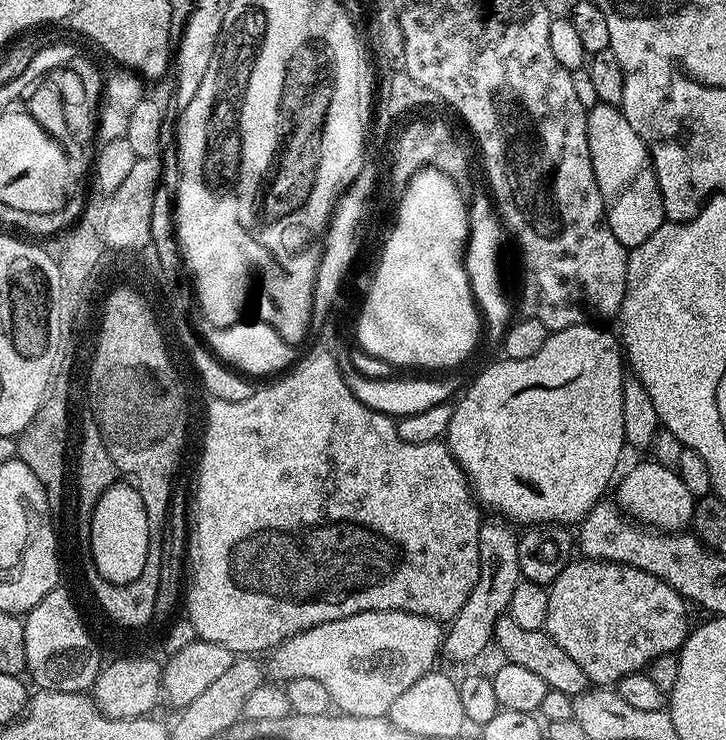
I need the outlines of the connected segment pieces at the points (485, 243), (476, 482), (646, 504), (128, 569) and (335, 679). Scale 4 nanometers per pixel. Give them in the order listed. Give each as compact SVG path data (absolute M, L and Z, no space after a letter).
M487 191L474 193L468 204L468 243L464 254L464 269L468 271L468 281L472 295L476 297L483 327L496 342L503 341L510 323L508 300L504 297L504 284L500 281L500 232L502 221L491 195Z
M595 323L566 326L562 330L551 333L546 338L542 350L538 350L538 354L517 360L500 358L497 364L490 365L469 388L467 385L463 389L462 395L459 397L460 405L457 403L452 410L446 443L448 449L452 451L452 456L458 461L460 468L467 476L477 501L485 509L493 508L496 511L493 513L503 514L509 521L520 526L533 524L576 526L583 521L595 504L599 504L601 500L605 499L607 492L604 491L607 490L612 475L614 475L613 480L617 475L616 467L620 464L620 455L626 452L624 431L622 430L622 390L626 379L626 373L624 373L624 368L626 372L626 357L619 339L613 333L611 336L604 328L607 327L597 326Z
M655 462L636 464L624 477L621 475L620 489L614 495L615 503L625 516L647 526L657 532L682 532L692 523L694 506L697 497L686 490L686 482L682 482L675 468L667 469Z
M126 482L112 484L98 498L92 511L92 525L88 545L92 551L92 560L98 573L106 582L112 584L129 584L142 574L148 557L148 543L154 534L146 518L146 506L142 506L142 498L134 486Z
M370 610L362 614L350 614L350 618L338 618L334 622L322 622L318 626L310 626L310 630L302 630L302 634L294 634L272 649L266 660L266 668L281 681L294 678L315 678L322 682L330 694L333 705L345 716L358 718L387 717L390 706L394 706L394 698L410 690L418 678L437 667L436 655L439 657L444 643L445 629L441 621L431 620L409 612L394 610Z

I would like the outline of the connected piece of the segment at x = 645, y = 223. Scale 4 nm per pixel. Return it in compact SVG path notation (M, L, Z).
M598 103L588 109L588 145L594 178L604 199L604 211L614 238L629 250L642 246L642 242L647 242L665 225L662 198L650 158L617 105Z

